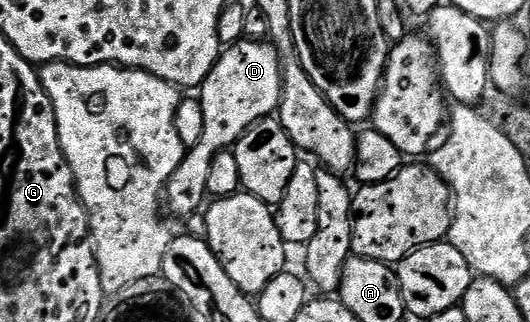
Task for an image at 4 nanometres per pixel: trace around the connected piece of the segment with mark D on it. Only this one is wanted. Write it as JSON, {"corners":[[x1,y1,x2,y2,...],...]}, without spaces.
{"corners":[[245,39,221,52,210,75,198,89,202,115,206,115,206,128,202,130,202,139,198,139,196,146,185,152,178,171,170,175,166,190,167,212,169,209,176,217,192,217,205,208,204,197,209,196,210,163,214,163,220,153,231,150,251,125,273,116,279,110,281,95,280,56,267,40]]}

